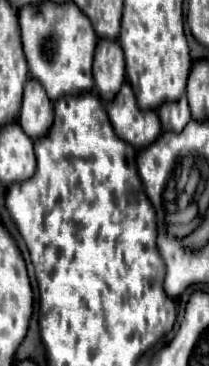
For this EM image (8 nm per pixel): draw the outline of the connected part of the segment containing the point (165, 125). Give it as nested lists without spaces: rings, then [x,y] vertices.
[[[182,97],[178,103],[164,103],[158,109],[158,117],[162,121],[162,131],[180,133],[190,121],[190,109],[186,97]]]

